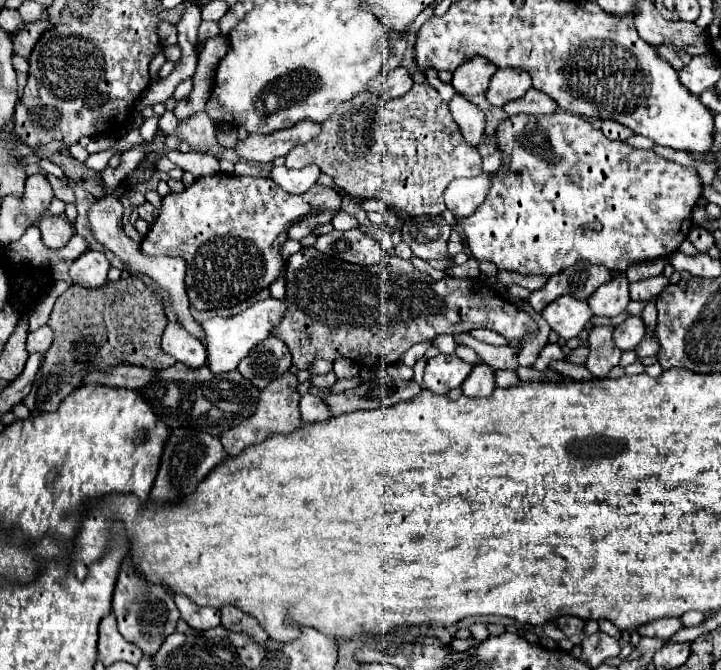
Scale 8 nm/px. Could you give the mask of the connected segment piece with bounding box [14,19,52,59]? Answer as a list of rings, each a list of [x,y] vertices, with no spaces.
[[[46,19],[24,25],[24,29],[20,29],[18,35],[14,37],[14,53],[28,59],[28,55],[32,53],[32,47],[40,41],[40,35],[44,35],[44,31],[48,29],[52,29],[52,23],[48,23]]]

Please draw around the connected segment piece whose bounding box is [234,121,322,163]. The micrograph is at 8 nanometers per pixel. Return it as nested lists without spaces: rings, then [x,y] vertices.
[[[296,123],[296,127],[276,131],[272,135],[248,135],[248,139],[238,141],[234,151],[238,157],[246,161],[258,161],[258,163],[270,163],[276,157],[284,157],[294,145],[308,143],[312,137],[320,133],[320,123]]]

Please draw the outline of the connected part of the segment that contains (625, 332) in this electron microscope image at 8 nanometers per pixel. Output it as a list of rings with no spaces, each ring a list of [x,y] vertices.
[[[628,317],[624,321],[624,327],[620,323],[614,329],[614,343],[622,351],[634,349],[640,343],[640,339],[644,339],[644,321],[642,321],[642,317]]]

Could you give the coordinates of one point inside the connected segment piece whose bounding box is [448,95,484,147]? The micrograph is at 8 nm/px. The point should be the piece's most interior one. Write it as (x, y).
(471, 120)

